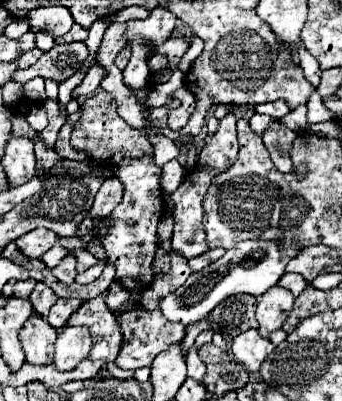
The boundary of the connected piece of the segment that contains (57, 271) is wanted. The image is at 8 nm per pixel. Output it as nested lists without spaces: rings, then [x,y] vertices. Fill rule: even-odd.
[[[73,254],[66,256],[55,269],[51,269],[51,273],[53,273],[61,283],[67,283],[67,285],[73,283],[77,275],[76,259],[73,257]]]

